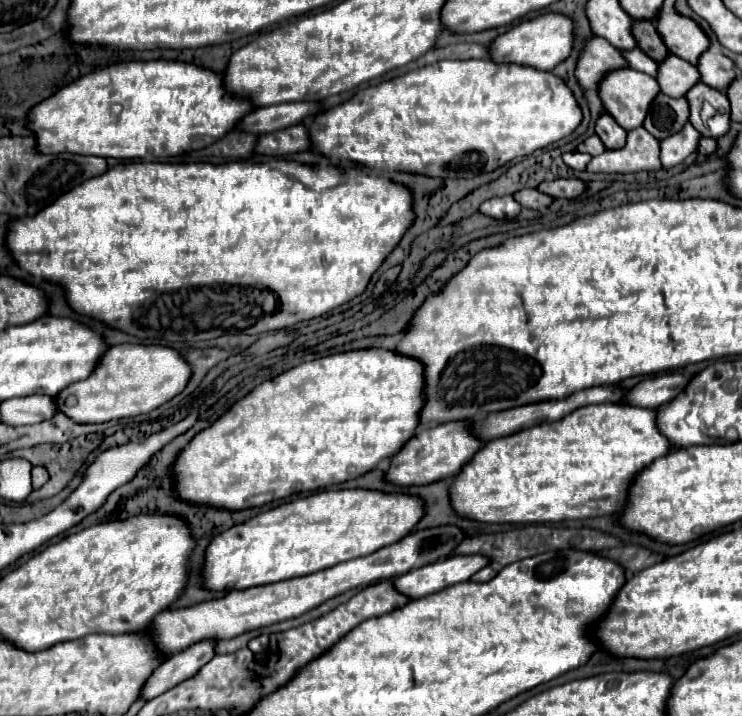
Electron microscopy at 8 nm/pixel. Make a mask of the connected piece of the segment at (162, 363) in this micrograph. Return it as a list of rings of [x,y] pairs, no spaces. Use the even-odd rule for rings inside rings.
[[[117,344],[107,350],[95,372],[59,394],[59,410],[81,424],[147,414],[181,394],[191,380],[191,366],[179,350],[161,344]]]

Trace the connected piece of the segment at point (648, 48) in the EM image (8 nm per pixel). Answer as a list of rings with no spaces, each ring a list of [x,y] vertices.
[[[641,20],[641,22],[635,22],[633,24],[633,34],[637,38],[637,44],[639,48],[651,56],[655,62],[663,62],[665,56],[669,56],[669,50],[665,48],[663,44],[663,38],[659,36],[657,28],[653,22],[649,20]]]

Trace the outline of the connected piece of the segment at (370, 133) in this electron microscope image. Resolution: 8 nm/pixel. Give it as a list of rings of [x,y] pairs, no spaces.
[[[443,60],[359,90],[351,100],[315,116],[309,124],[309,134],[315,148],[329,158],[337,156],[369,168],[403,170],[435,178],[469,178],[569,136],[581,120],[583,114],[571,88],[553,72],[513,62]]]

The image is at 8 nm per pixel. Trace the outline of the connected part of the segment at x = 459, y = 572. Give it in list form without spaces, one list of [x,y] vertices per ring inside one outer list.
[[[469,554],[469,556],[451,556],[447,560],[439,560],[435,564],[417,568],[393,580],[395,588],[409,598],[423,598],[427,594],[439,592],[447,586],[467,582],[481,568],[491,566],[489,556]]]

